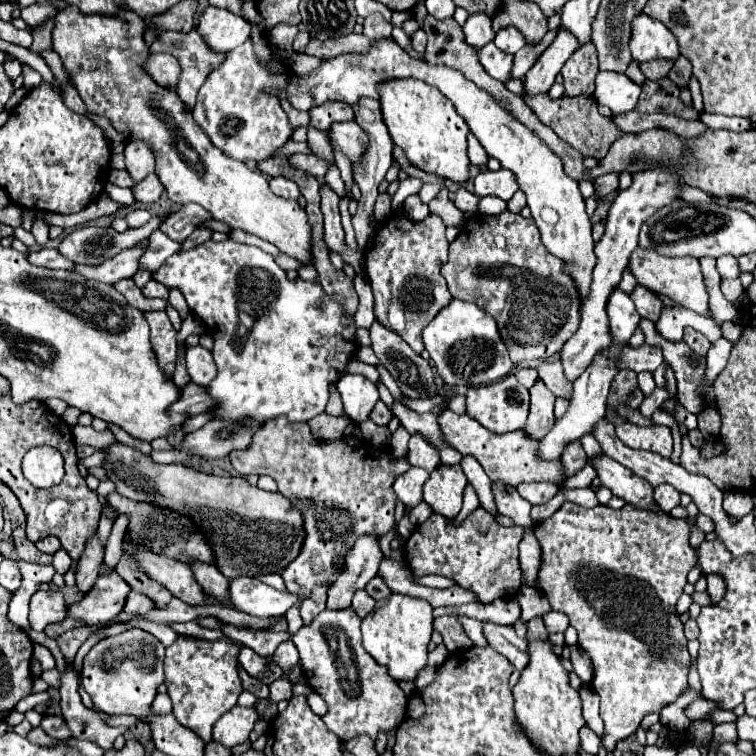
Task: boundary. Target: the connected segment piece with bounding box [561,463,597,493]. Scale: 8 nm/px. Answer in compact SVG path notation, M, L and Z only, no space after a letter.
M587 463L581 471L577 471L573 477L569 477L563 485L561 485L561 491L571 491L571 489L577 489L577 487L589 487L591 481L595 479L595 469L591 467L591 463Z

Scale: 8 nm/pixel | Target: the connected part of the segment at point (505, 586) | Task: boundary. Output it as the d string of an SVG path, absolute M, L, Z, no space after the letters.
M477 507L473 513L469 513L469 517L461 525L455 525L447 517L433 513L425 523L417 525L415 531L411 533L411 537L407 539L407 543L405 543L405 561L411 567L415 577L429 575L429 573L451 577L461 587L471 589L473 593L477 593L483 603L491 603L491 601L495 601L499 597L511 597L511 595L519 592L522 576L519 564L521 539L523 539L523 527L519 527L519 525L503 527L483 507Z

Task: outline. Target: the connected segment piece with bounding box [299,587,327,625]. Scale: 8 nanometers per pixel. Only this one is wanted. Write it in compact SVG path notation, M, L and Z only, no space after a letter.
M315 589L311 599L301 603L301 617L303 617L303 625L309 625L323 609L325 609L325 599L327 599L327 589Z

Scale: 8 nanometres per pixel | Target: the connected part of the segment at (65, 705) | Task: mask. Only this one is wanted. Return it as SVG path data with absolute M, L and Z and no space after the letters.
M65 671L61 677L61 717L65 719L73 739L87 739L97 743L101 749L111 749L117 735L123 735L126 727L107 725L97 711L91 711L83 705L79 695L79 681L73 671Z

